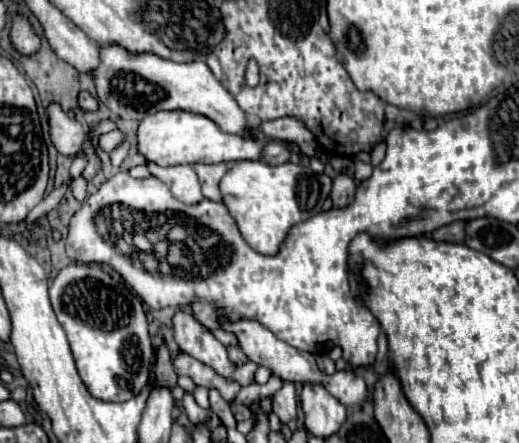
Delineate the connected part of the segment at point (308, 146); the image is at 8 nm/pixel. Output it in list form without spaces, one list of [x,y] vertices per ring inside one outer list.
[[[283,116],[283,118],[277,118],[277,120],[263,122],[261,124],[261,132],[267,138],[273,138],[273,140],[295,142],[301,148],[301,152],[307,154],[307,156],[315,154],[317,142],[315,142],[311,130],[301,120],[297,120],[293,116]]]

